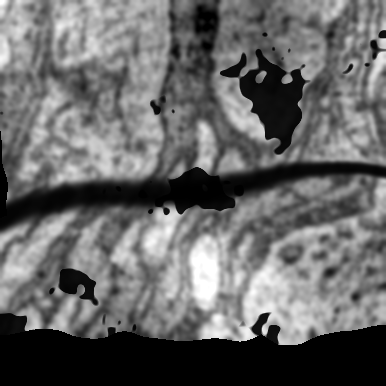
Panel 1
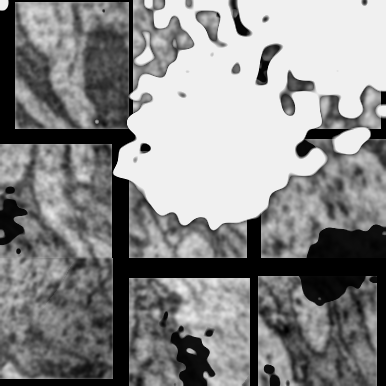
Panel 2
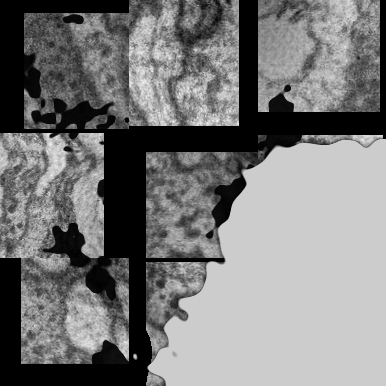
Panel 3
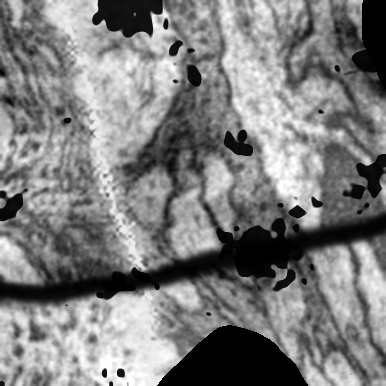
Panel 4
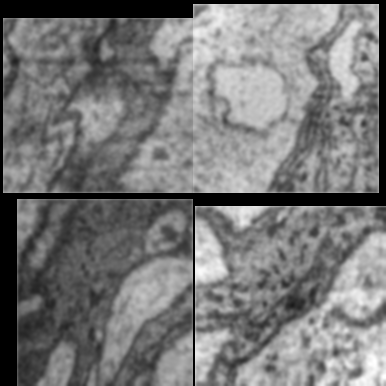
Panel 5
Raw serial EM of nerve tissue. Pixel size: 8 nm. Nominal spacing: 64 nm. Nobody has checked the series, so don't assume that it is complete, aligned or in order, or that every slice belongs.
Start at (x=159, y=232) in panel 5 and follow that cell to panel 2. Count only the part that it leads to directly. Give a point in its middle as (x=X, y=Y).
(x=83, y=162)

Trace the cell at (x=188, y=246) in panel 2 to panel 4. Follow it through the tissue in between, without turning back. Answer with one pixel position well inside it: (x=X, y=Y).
(x=348, y=384)

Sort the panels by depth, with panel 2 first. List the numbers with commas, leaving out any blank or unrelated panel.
2, 1, 4, 3, 5

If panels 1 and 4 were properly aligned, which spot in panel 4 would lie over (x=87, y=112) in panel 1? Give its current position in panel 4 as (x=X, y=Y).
(x=298, y=76)

